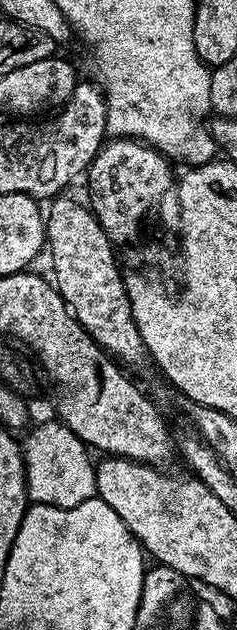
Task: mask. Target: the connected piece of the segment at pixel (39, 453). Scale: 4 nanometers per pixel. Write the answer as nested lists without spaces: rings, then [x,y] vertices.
[[[63,422],[40,424],[28,437],[23,437],[24,478],[28,482],[28,499],[32,504],[45,504],[59,508],[73,508],[96,496],[96,464],[91,460],[90,449]]]

